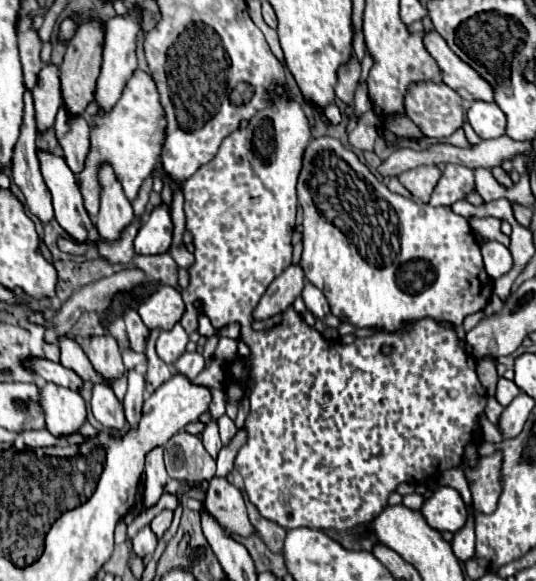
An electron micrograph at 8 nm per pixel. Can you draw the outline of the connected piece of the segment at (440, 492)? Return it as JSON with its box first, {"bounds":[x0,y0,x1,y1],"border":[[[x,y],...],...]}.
{"bounds":[422,487,468,533],"border":[[[440,487],[432,493],[430,499],[422,505],[422,515],[426,517],[428,525],[436,531],[450,531],[456,533],[466,525],[468,511],[458,491],[452,487]]]}

